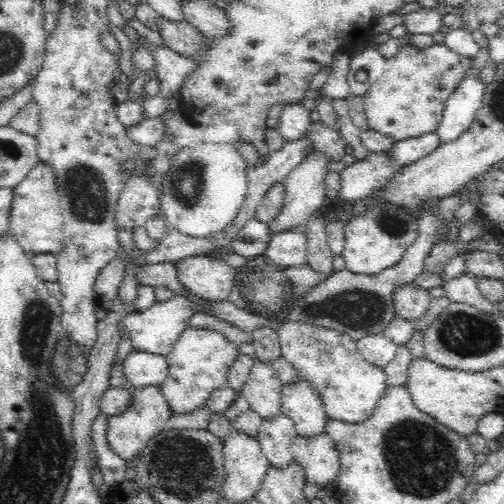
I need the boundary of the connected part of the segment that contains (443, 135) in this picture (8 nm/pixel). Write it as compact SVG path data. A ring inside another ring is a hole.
M472 65L462 72L458 84L446 100L442 124L437 128L441 142L454 140L470 128L482 106L486 87L482 76Z

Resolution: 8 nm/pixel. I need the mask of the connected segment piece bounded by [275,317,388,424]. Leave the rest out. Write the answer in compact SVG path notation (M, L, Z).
M290 320L276 323L281 355L302 378L309 380L320 391L326 415L350 424L364 422L374 412L378 401L388 388L383 367L370 364L360 353L348 334L311 322Z

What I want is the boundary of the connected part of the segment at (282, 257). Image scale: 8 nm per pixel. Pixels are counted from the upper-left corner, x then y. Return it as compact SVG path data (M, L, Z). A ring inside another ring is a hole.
M274 232L265 255L283 268L300 266L307 262L306 239L302 232Z

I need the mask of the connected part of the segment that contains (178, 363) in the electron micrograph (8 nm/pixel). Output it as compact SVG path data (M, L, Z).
M188 327L165 356L170 370L161 387L173 412L184 414L200 407L215 390L224 385L227 372L239 354L239 345L228 340L222 332Z

